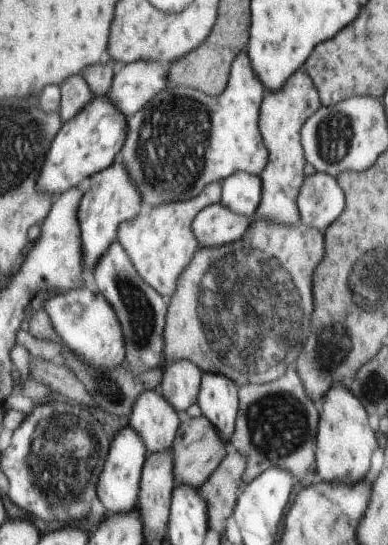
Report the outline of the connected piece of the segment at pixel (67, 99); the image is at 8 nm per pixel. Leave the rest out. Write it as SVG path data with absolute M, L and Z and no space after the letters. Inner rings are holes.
M83 73L68 78L66 82L63 82L61 88L62 102L60 114L62 114L64 123L66 123L92 102L94 92L90 90Z

